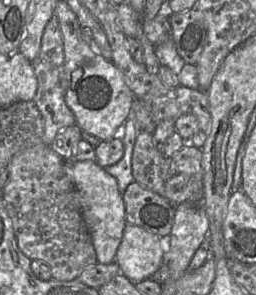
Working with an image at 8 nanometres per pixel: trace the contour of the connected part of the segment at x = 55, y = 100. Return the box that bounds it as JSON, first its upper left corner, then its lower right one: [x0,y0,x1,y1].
[32,16,75,145]

